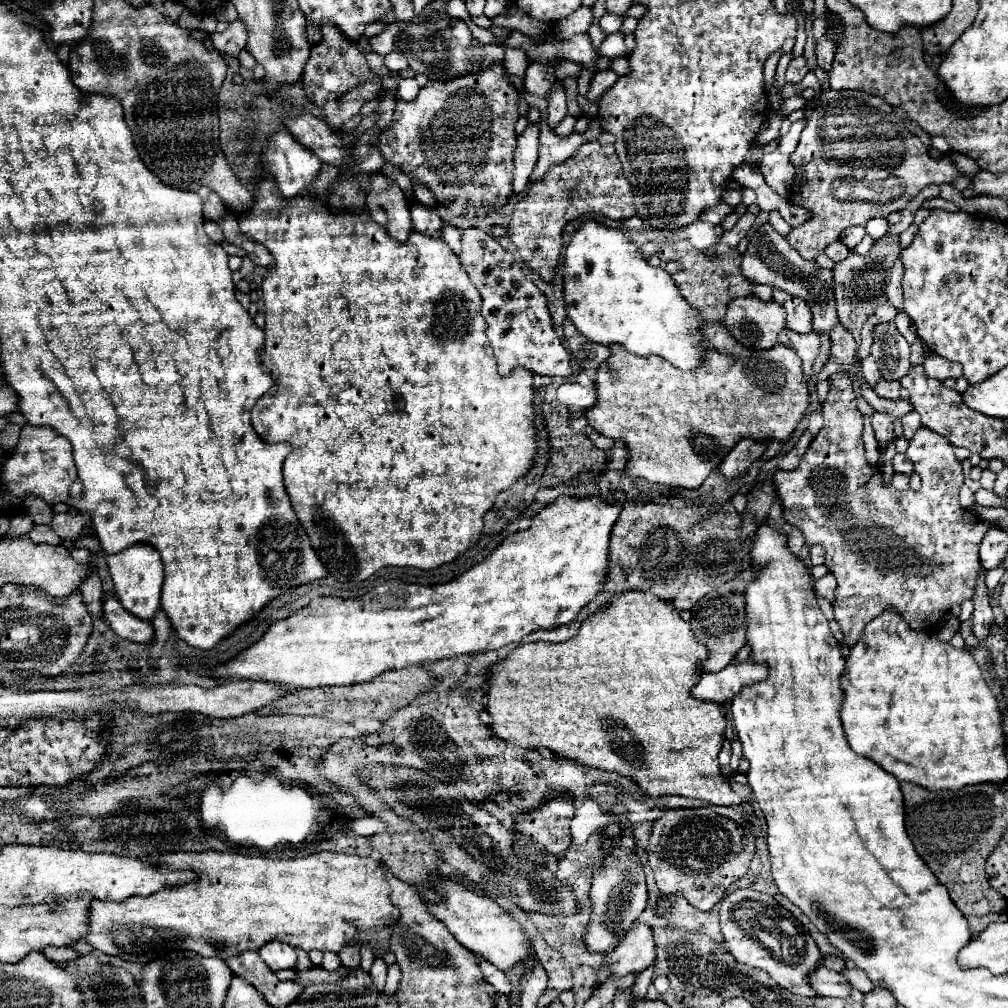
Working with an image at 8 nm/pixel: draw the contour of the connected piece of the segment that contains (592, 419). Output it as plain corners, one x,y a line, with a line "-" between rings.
706,322
706,326
708,338
720,340
720,344
726,344
726,350
712,348
704,368
698,368
696,372
674,368
660,356
640,358
616,344
612,346
610,360
600,364
596,370
598,402
586,412
586,420
600,434
614,440
626,440
630,450
630,460
626,465
628,476
696,490
740,440
786,442
804,418
804,412
810,406
810,390
808,380
802,374
802,360
796,352
782,344
768,352
752,352
750,348
736,344
724,324

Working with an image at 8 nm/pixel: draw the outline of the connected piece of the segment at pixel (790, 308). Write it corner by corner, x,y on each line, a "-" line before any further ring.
774,288
774,300
786,310
786,320
788,320
788,328
800,334
808,334
814,332
812,328
812,312
806,304
804,298
796,298
786,294
780,288

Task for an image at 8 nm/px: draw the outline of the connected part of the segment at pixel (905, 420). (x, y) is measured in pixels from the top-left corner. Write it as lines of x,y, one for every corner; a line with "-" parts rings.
910,412
908,416
902,416
900,420
902,420
902,426
904,426
904,438
910,442
912,436
916,434
916,430
922,426
920,416
918,416
918,412

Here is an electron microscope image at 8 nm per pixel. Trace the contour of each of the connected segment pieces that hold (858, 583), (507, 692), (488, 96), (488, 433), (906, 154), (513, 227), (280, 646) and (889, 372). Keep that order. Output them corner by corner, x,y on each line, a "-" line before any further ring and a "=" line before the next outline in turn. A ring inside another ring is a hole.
834,376
832,388
824,400
822,408
824,428
810,444
800,466
792,472
776,472
774,486
778,498
784,504
784,518
788,524
800,528
808,544
822,544
826,548
826,568
836,576
836,600
834,600
834,620
840,624
844,642
854,646
862,638
862,630
870,620
874,620
884,610
896,610
904,620
908,620
910,630
934,632
940,626
944,614
950,612
954,604
974,596
976,578
982,574
978,548
986,532
992,528
986,520
976,520
972,512
962,510
958,504
958,492
964,482
962,464
956,460
952,446
940,436
930,436
934,444
942,446
942,452
950,454
950,466
944,468
942,486
922,486
918,492
900,492
894,486
884,486
880,472
870,468
864,458
862,428
864,420
856,408
856,394
852,380
848,376
=
624,592
624,594
614,596
612,604
604,612
598,612
596,616
590,616
588,620
584,620
580,632
574,638
570,638
568,642
562,642
562,644
552,644
552,642
520,644
506,660
492,666
488,706
486,706
490,718
492,718
490,728
498,738
508,740
520,748
526,748
526,750
548,748
550,752
554,752
560,758
576,760
582,766
600,768
600,770
616,772
624,778
630,778
652,798
676,794
676,796
686,796
686,798
700,798
700,800
704,800
708,804
716,804
716,806
738,806
738,804
742,804
742,798
730,788
730,784
726,782
726,776
718,764
718,752
722,748
722,738
724,738
724,728
726,728
722,710
716,702
696,700
690,694
690,688
698,682
698,678
702,674
702,664
706,658
708,658
708,648
696,640
690,624
680,618
674,604
662,602
662,600
658,600
658,596
646,594
646,592
=
494,64
488,72
480,72
480,76
464,76
464,80
444,84
428,82
412,102
398,100
390,128
378,138
380,154
384,162
400,168
406,176
426,186
440,204
450,208
452,216
484,216
488,208
502,208
512,196
512,160
516,148
514,126
520,118
518,98
518,90
508,82
508,72
502,64
=
264,174
258,182
258,200
246,216
240,218
240,230
252,232
276,260
276,266
266,270
262,282
265,303
266,346
262,354
264,368
272,374
274,386
270,396
256,402
252,410
252,426
256,434
268,442
288,442
292,454
284,462
284,484
292,506
312,540
312,546
324,566
338,580
366,580
376,570
386,566
408,566
432,570
454,562
460,554
472,548
484,526
484,514
492,510
496,496
510,488
518,478
526,476
536,458
536,426
534,426
534,382
532,374
516,368
512,376
502,378
496,370
496,358
486,338
486,320
480,314
482,296
464,272
458,256
444,240
432,240
420,232
412,232
406,244
400,244
376,224
368,212
332,214
318,198
284,200
276,192
276,182
=
830,88
828,94
820,94
816,104
820,106
808,114
800,144
790,156
796,168
790,200
810,208
814,214
812,220
792,228
788,234
790,246
802,258
816,260
828,244
838,240
844,228
864,226
872,218
886,218
892,212
900,212
926,186
952,184
960,176
950,158
930,158
920,138
904,126
904,120
880,96
862,90
-
856,154
876,154
876,166
868,166
=
600,142
582,144
574,156
566,162
552,166
541,180
534,182
526,196
514,206
512,222
508,226
510,240
516,244
520,260
536,272
544,282
554,282
554,270
560,260
562,248
562,232
572,220
588,220
588,218
612,218
626,220
634,216
634,194
632,188
622,174
620,160
612,144
602,146
=
558,496
542,508
530,530
510,534
492,554
448,584
420,586
399,579
388,580
356,600
316,598
304,610
286,620
274,622
270,630
238,658
220,666
220,678
274,680
298,688
348,686
370,682
386,670
412,664
436,662
462,654
498,650
510,642
520,642
536,630
554,630
576,620
578,612
596,598
608,576
608,542
612,526
620,516
618,504
606,504
600,496
=
880,324
876,328
872,356
880,364
878,370
884,380
900,380
910,370
910,346
894,324

